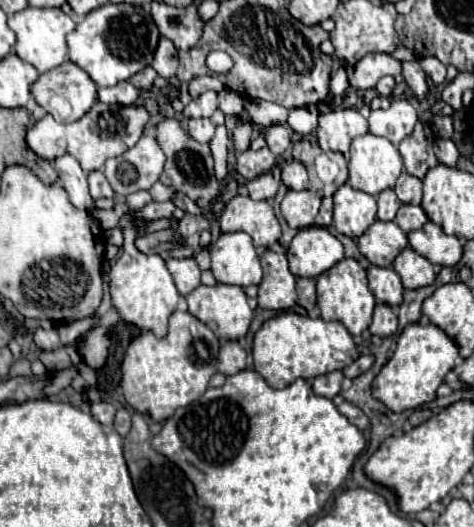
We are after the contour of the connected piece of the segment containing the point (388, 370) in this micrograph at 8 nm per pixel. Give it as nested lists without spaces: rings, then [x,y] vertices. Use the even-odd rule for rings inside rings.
[[[428,321],[410,323],[398,337],[392,359],[376,375],[372,383],[372,395],[396,413],[430,403],[436,399],[436,391],[442,385],[448,371],[454,369],[456,359],[458,359],[458,345],[440,327]]]

